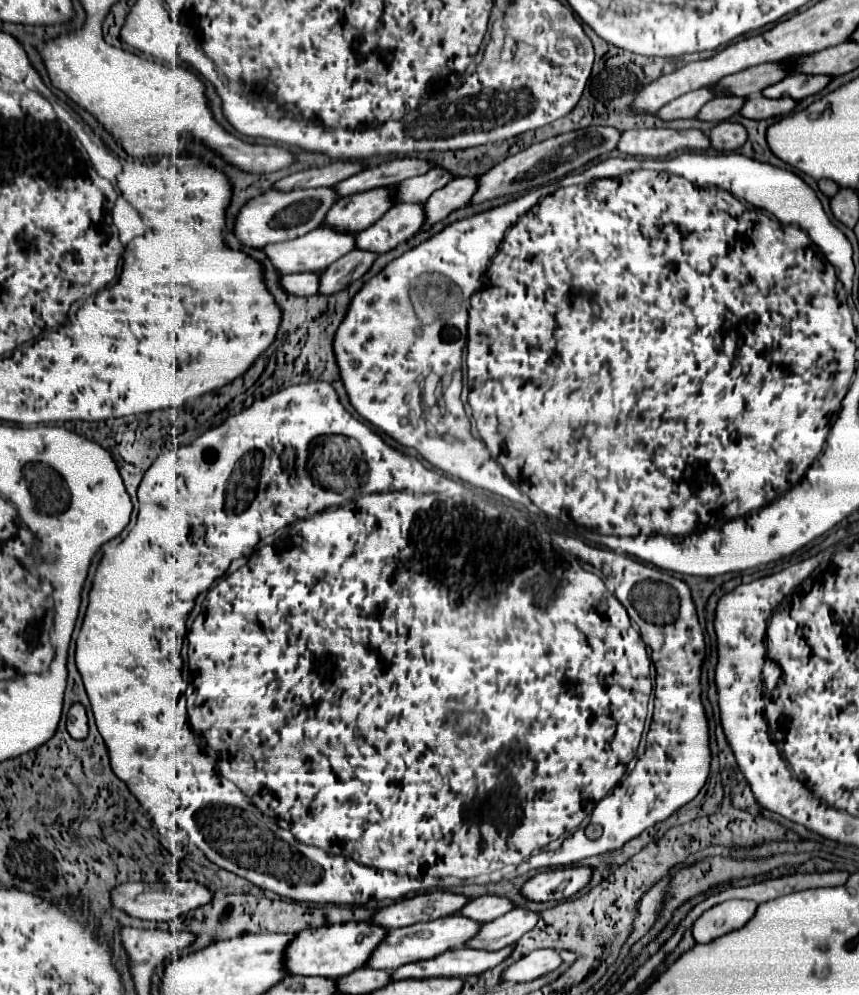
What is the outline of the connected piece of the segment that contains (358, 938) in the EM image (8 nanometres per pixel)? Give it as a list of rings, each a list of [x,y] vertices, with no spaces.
[[[349,921],[339,925],[327,925],[317,929],[305,929],[303,933],[297,933],[297,937],[287,947],[287,971],[291,975],[311,975],[311,977],[329,977],[339,979],[347,973],[353,973],[355,969],[361,969],[367,965],[367,957],[381,945],[381,941],[387,937],[387,929],[379,925],[371,925],[369,921]]]

